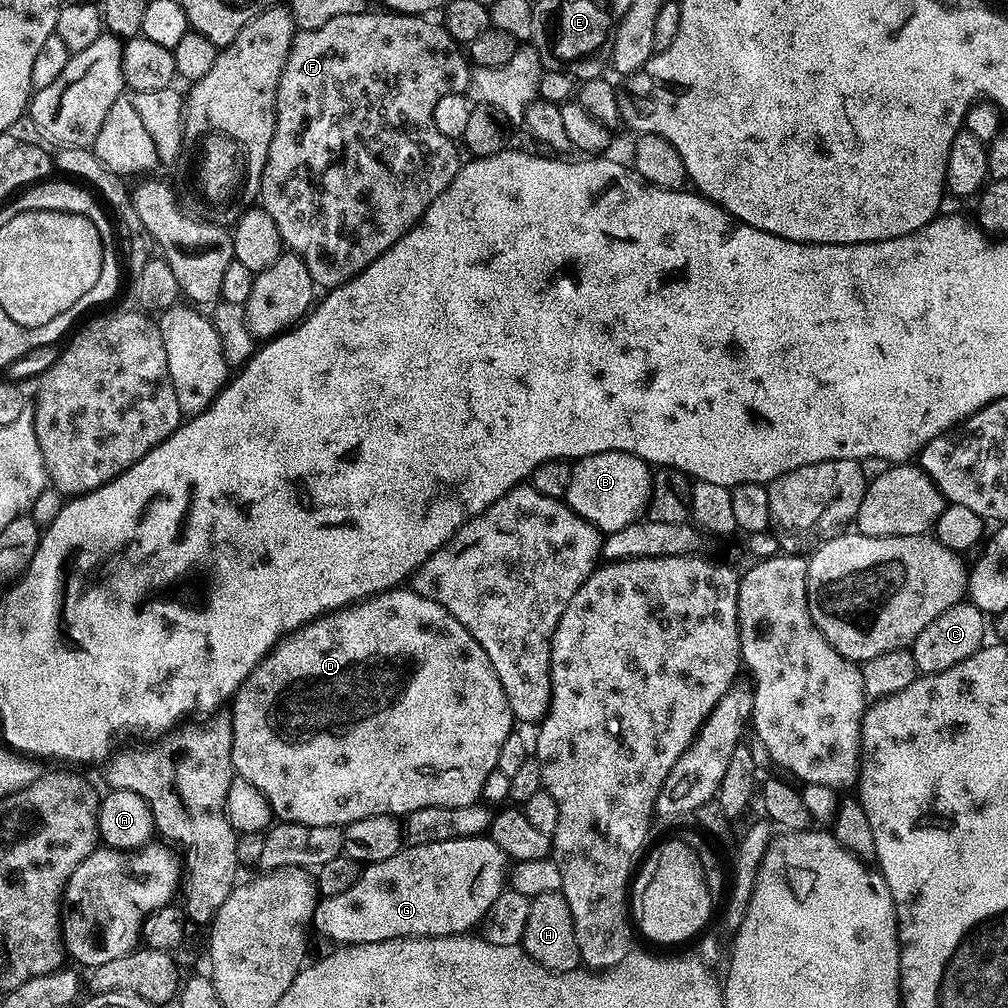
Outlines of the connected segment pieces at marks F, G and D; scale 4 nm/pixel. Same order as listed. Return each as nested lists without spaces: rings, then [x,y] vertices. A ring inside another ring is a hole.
[[[379,11],[342,14],[340,17],[330,18],[318,29],[297,31],[276,91],[276,129],[270,142],[266,166],[262,170],[258,204],[266,214],[270,214],[270,218],[274,218],[274,226],[278,226],[283,247],[300,255],[306,262],[306,268],[310,270],[313,285],[320,287],[321,284],[324,290],[331,290],[337,284],[353,280],[386,249],[392,248],[394,242],[401,240],[419,222],[430,202],[434,202],[434,198],[438,198],[438,194],[442,194],[442,190],[450,186],[462,163],[461,149],[453,140],[446,138],[446,134],[441,134],[438,126],[434,126],[434,106],[438,106],[438,98],[453,91],[452,75],[455,72],[469,71],[470,61],[467,55],[462,51],[461,45],[452,39],[443,23],[436,21],[435,24],[432,18],[424,14]]]
[[[487,835],[482,836],[466,836],[464,838],[454,838],[446,842],[430,842],[426,846],[404,846],[401,847],[398,854],[394,854],[394,858],[386,858],[382,862],[374,862],[367,865],[361,871],[358,882],[354,882],[354,886],[350,886],[350,890],[345,890],[343,894],[334,894],[333,896],[323,897],[317,903],[314,914],[312,915],[311,927],[316,928],[328,940],[333,940],[333,945],[347,946],[349,944],[369,944],[370,942],[386,942],[387,940],[400,940],[403,936],[459,936],[468,934],[473,931],[483,921],[484,915],[490,910],[490,906],[494,906],[494,902],[500,893],[505,891],[506,881],[510,876],[510,860],[504,855],[503,850],[496,845]]]
[[[411,590],[383,592],[380,596],[372,597],[371,600],[365,600],[359,604],[325,614],[319,620],[311,620],[309,624],[304,624],[297,632],[289,633],[248,676],[246,683],[244,683],[231,701],[231,708],[232,767],[235,775],[239,779],[251,782],[253,786],[258,786],[258,790],[262,790],[262,794],[266,794],[266,802],[270,802],[273,817],[277,821],[285,824],[305,824],[306,826],[334,826],[335,824],[343,826],[350,822],[358,822],[358,818],[370,818],[371,816],[395,816],[403,818],[409,812],[422,810],[422,806],[470,806],[475,804],[480,800],[482,785],[485,784],[486,778],[491,772],[496,771],[498,754],[502,751],[502,742],[506,742],[506,738],[514,730],[514,717],[508,705],[506,690],[502,690],[502,682],[498,682],[498,674],[494,670],[490,658],[486,658],[486,650],[482,650],[482,646],[478,646],[478,642],[474,642],[470,630],[466,630],[466,626],[462,626],[462,622],[458,622],[458,618],[454,618],[454,614],[447,612],[438,602],[434,602],[425,596],[420,596]]]

